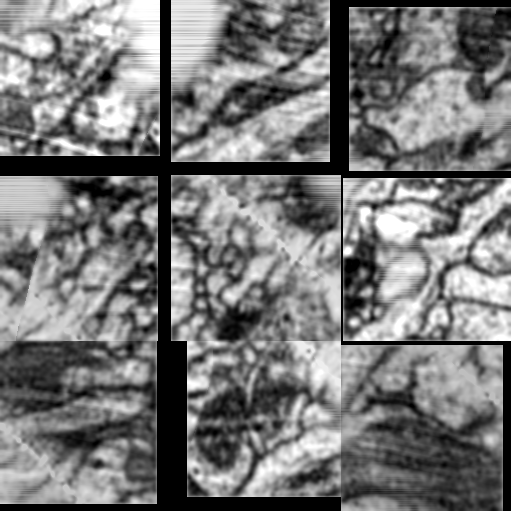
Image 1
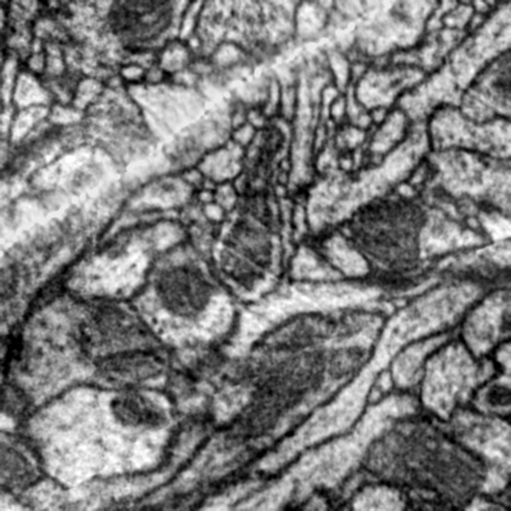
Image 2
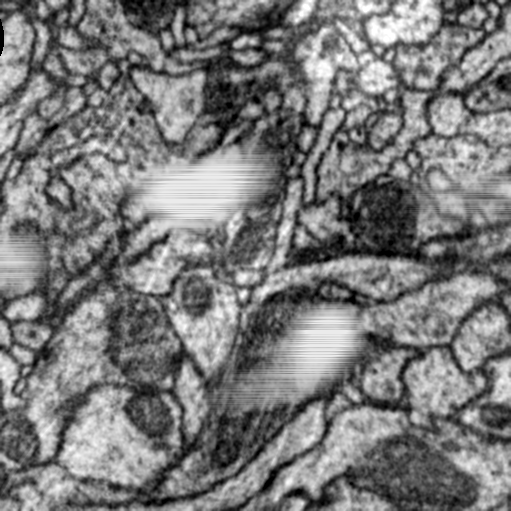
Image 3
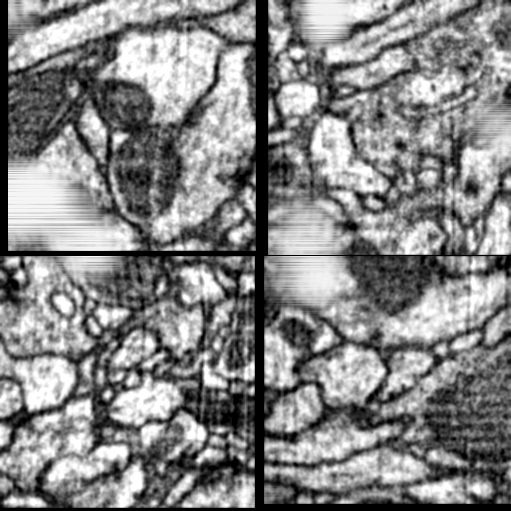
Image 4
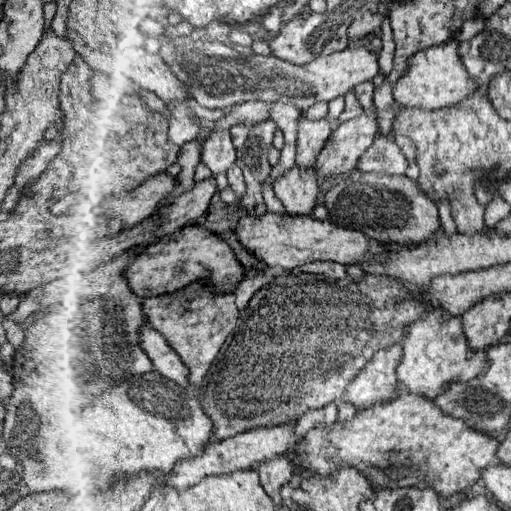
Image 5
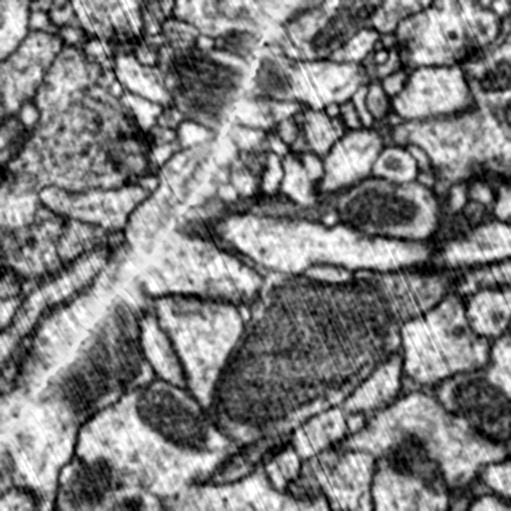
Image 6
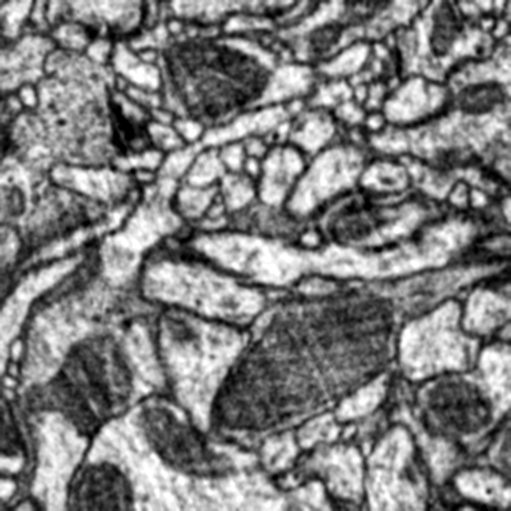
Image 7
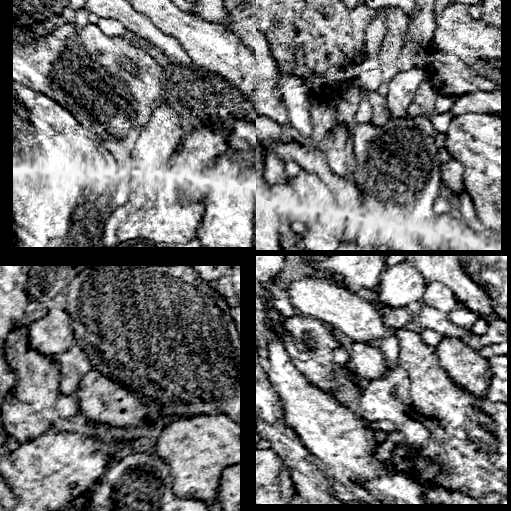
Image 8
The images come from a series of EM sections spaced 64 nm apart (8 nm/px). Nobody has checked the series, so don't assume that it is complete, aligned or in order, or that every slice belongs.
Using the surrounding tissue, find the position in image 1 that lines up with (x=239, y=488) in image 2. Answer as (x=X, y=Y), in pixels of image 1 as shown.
(x=197, y=143)

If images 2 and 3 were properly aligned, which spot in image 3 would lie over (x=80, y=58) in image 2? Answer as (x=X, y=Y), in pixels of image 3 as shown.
(x=99, y=42)

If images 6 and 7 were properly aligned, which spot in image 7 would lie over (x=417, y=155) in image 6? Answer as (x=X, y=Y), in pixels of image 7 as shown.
(x=413, y=167)

